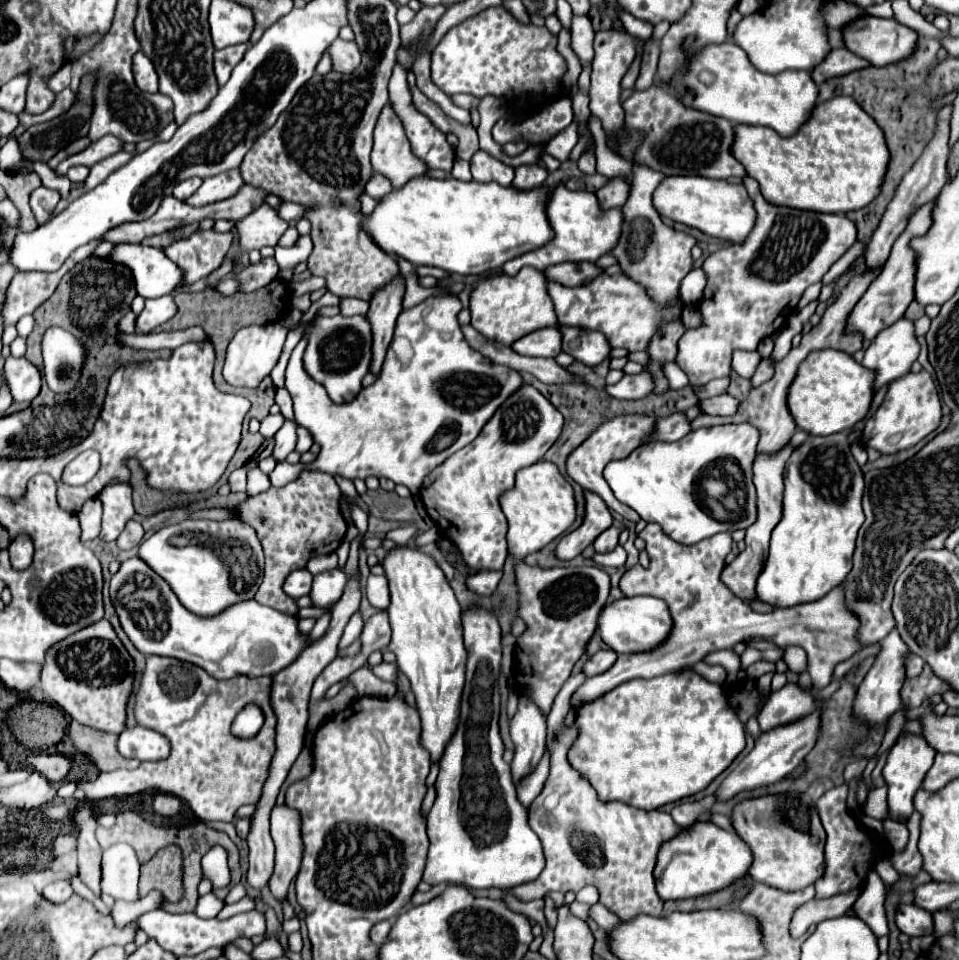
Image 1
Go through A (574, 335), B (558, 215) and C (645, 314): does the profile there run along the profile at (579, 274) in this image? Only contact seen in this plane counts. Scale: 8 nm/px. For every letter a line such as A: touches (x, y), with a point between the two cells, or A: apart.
A: apart
B: touches (571, 261)
C: touches (573, 286)

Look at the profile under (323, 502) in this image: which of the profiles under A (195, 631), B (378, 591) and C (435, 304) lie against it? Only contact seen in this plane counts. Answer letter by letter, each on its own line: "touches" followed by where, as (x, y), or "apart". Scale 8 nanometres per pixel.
A: touches (274, 608)
B: apart
C: touches (300, 475)

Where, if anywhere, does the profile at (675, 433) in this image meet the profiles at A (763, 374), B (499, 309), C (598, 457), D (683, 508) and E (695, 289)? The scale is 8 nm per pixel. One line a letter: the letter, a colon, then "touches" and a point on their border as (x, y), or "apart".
A: apart
B: apart
C: touches (653, 428)
D: touches (671, 441)
E: apart

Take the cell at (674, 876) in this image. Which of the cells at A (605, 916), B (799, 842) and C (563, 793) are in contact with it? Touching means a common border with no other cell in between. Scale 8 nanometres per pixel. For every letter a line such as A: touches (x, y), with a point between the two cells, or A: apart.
A: apart
B: touches (748, 847)
C: touches (656, 860)

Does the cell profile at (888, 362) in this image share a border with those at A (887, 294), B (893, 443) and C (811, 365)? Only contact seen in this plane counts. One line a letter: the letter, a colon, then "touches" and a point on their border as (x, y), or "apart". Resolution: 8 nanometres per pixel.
A: touches (886, 327)
B: touches (900, 377)
C: touches (869, 370)

